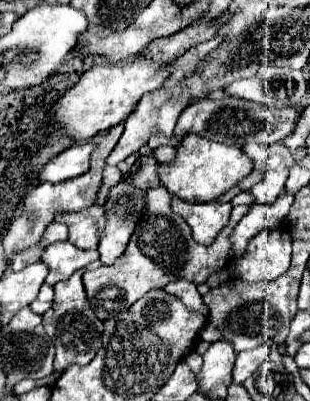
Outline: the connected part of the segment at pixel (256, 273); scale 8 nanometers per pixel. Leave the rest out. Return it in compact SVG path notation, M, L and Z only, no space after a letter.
M264 230L254 236L240 260L232 264L230 278L244 282L274 280L290 266L292 236L284 230Z

